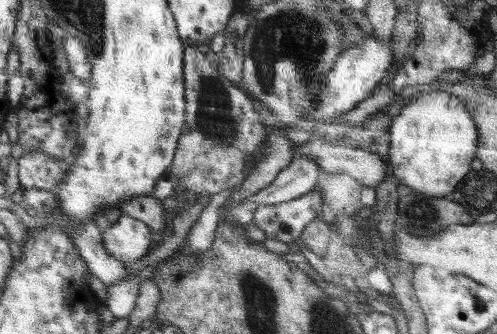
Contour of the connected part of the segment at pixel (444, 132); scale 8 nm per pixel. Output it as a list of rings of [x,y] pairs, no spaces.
[[[429,90],[407,100],[389,127],[388,162],[397,181],[432,197],[448,197],[477,158],[479,130],[459,97],[444,90]]]

